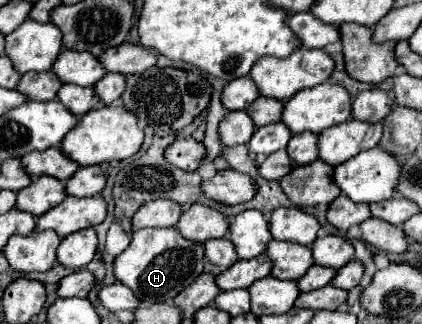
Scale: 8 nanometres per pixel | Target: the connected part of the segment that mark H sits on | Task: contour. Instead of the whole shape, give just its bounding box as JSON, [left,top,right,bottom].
[114,227,204,305]

